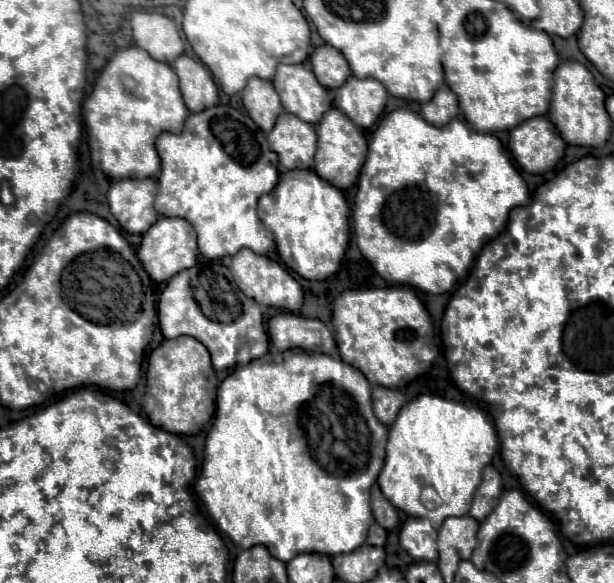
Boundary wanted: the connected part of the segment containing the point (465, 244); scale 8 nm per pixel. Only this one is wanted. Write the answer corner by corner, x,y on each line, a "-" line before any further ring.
403,107
403,109
395,109
395,111
387,113
375,125
375,129
371,131
371,137
369,137
369,155
367,155
363,167
361,167
361,175
359,175
359,181
357,181
357,197
355,197
355,211
353,211
353,229
355,229
359,251
363,253
363,257
373,265
373,269
385,281
399,283
399,285
409,285
409,287
415,287
415,289
425,291
425,293
441,295
441,293
451,291
457,285
457,281
461,281
469,273
469,269
471,269
477,253
481,251
481,247
487,241
495,239
495,235
499,235
507,227
509,211
513,207
517,207
517,205
529,205
530,202
531,196
527,183
523,181
523,177
517,171
517,167
513,165
513,161
503,153
503,145
501,145
501,141
495,135
477,133
477,131
473,131
461,119
451,119
451,123
447,123
443,127
435,127
435,125
427,123
419,113

